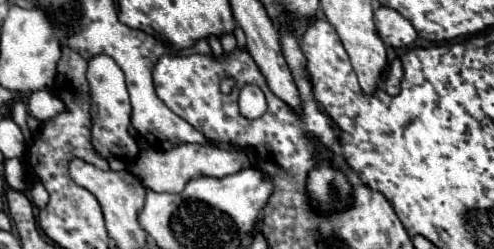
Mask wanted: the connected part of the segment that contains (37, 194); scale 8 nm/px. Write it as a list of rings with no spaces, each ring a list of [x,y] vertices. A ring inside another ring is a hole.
[[[35,183],[31,187],[31,201],[37,205],[37,209],[45,209],[45,205],[49,201],[49,195],[47,195],[47,191],[45,191],[45,187],[41,183]]]

